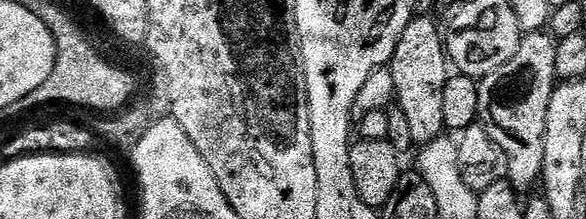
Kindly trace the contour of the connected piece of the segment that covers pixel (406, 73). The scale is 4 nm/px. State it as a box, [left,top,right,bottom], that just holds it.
[389,16,449,144]

